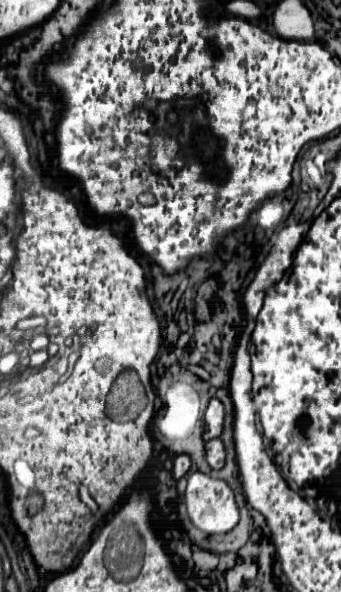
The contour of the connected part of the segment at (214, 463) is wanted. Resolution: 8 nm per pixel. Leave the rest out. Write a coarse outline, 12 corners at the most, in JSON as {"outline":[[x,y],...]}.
{"outline":[[219,438],[205,442],[211,470],[225,464],[225,448]]}

